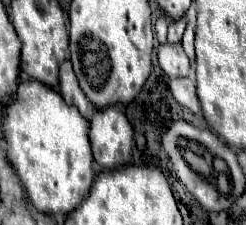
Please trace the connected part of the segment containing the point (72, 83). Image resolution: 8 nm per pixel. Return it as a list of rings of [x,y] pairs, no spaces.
[[[65,60],[61,66],[61,76],[59,76],[59,90],[65,102],[69,102],[71,106],[75,106],[85,118],[91,118],[93,108],[91,102],[87,100],[87,96],[83,94],[83,90],[79,88],[79,82],[75,78],[75,72],[71,68],[71,62]]]

